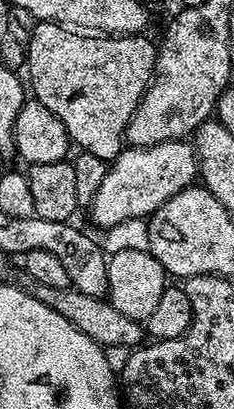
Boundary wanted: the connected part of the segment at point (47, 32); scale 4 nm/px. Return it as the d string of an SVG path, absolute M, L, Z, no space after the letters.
M37 21L26 44L30 93L42 107L54 111L54 115L62 119L69 142L79 152L89 152L110 163L125 149L128 124L156 71L157 46L151 45L146 38L144 35L89 35L57 25L55 21Z

